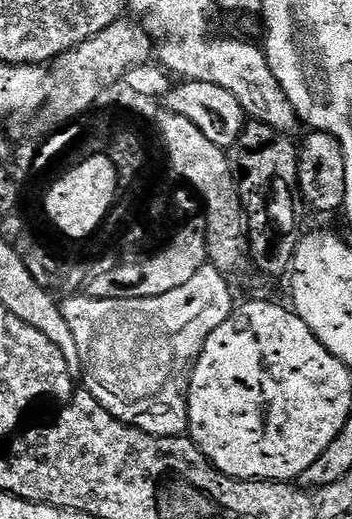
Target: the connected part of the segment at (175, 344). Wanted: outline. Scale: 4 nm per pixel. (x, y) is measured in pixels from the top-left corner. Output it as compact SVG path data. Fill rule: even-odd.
M207 266L192 278L192 282L184 282L180 290L168 290L168 294L152 298L94 300L85 294L70 294L65 297L66 301L61 301L64 318L76 338L81 371L86 371L87 378L95 384L93 387L101 393L102 404L115 418L153 436L181 436L189 429L190 384L196 363L190 352L197 353L209 344L211 334L235 311L229 282L217 268Z

